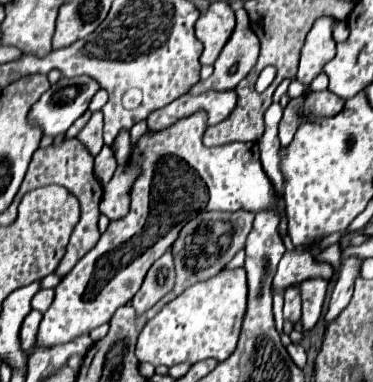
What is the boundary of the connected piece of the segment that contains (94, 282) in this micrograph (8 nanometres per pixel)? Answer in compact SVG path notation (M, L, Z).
M198 112L178 120L168 130L146 132L140 138L130 156L130 162L142 168L142 176L132 188L130 212L126 218L110 222L98 244L54 288L56 298L44 314L36 346L64 344L106 324L120 306L134 298L152 262L176 242L182 226L200 210L258 212L276 208L282 214L280 234L286 232L284 200L274 192L262 170L258 144L236 142L222 148L206 148L202 144L204 130L206 114Z

